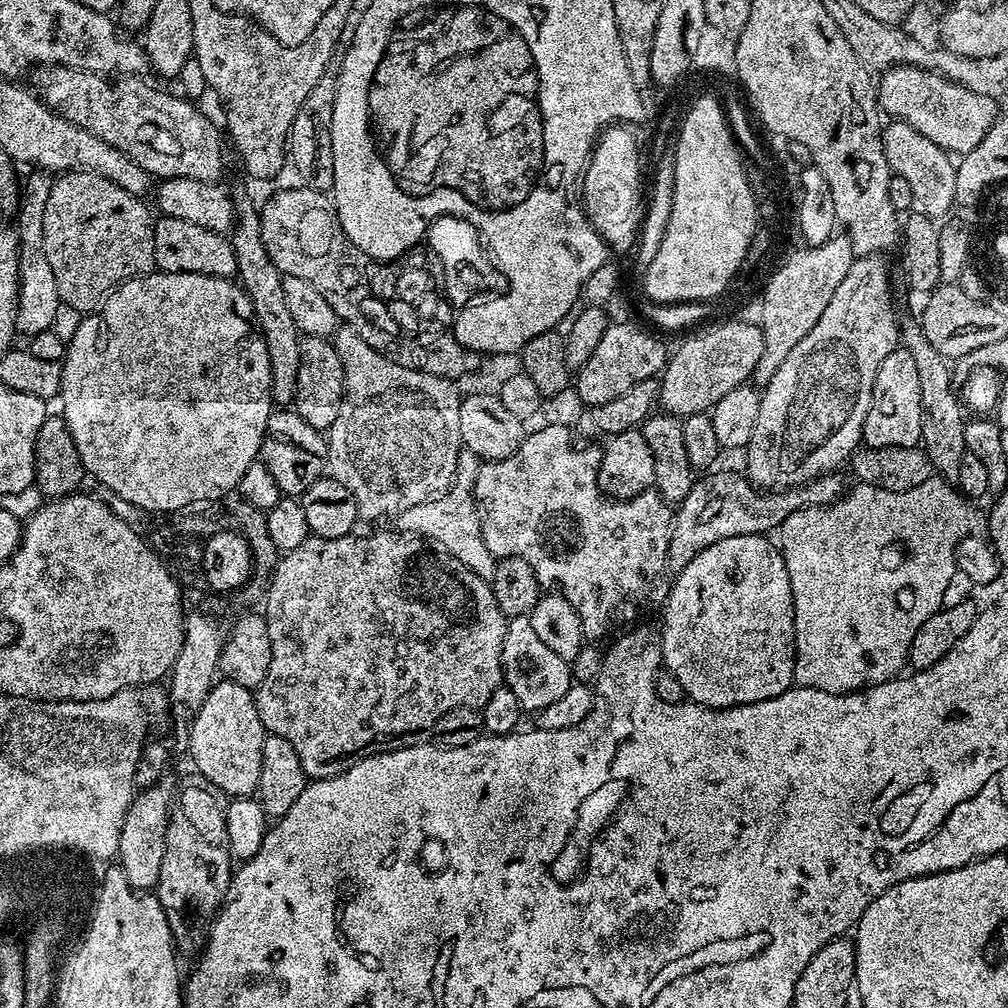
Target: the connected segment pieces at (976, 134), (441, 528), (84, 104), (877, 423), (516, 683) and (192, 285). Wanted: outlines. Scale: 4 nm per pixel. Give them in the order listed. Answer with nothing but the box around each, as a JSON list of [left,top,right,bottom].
[[878,64,998,154],[402,451,497,578],[35,64,226,182],[863,346,922,449],[502,616,574,714],[60,271,274,512]]

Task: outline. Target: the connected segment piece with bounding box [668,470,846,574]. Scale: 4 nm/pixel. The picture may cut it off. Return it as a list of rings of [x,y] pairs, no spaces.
[[[709,471],[693,483],[690,494],[675,509],[672,533],[668,543],[668,571],[682,571],[706,546],[714,546],[722,538],[762,536],[779,529],[780,523],[790,514],[810,506],[826,506],[839,500],[846,491],[846,483],[839,471],[827,472],[808,484],[783,490],[757,490],[743,475],[736,472]]]

